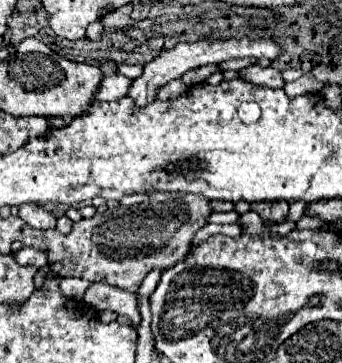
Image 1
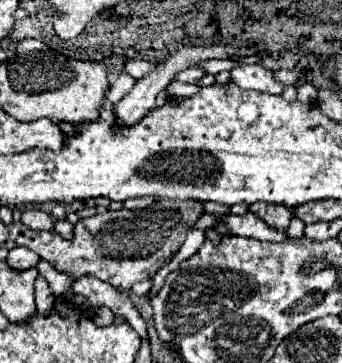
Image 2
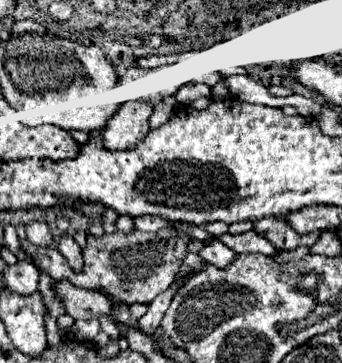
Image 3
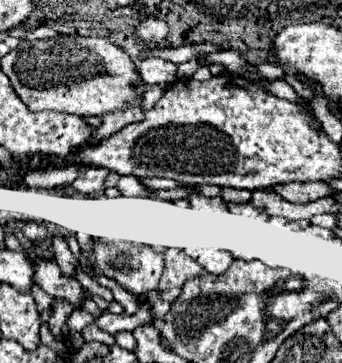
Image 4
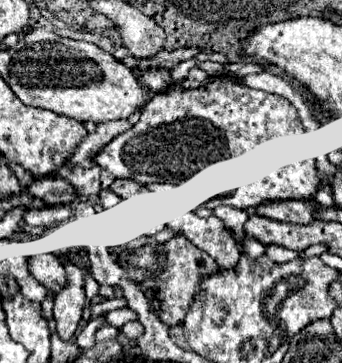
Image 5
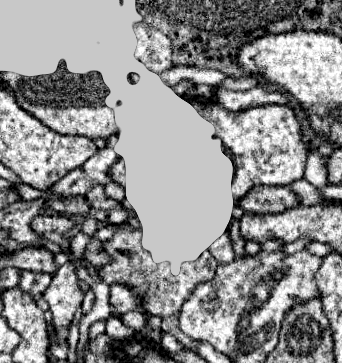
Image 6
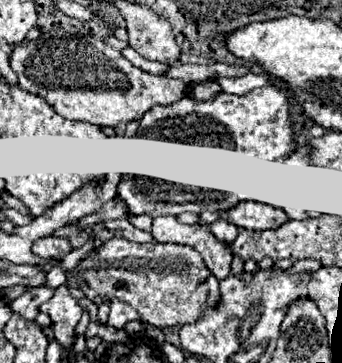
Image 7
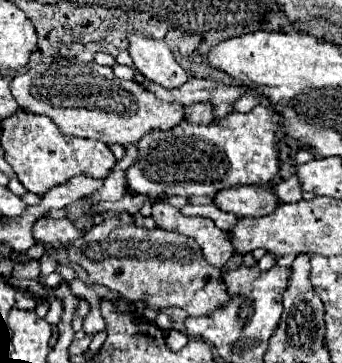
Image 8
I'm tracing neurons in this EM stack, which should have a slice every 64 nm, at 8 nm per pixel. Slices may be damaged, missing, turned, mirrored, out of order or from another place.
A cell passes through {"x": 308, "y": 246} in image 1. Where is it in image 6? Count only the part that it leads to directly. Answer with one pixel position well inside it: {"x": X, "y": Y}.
{"x": 241, "y": 313}

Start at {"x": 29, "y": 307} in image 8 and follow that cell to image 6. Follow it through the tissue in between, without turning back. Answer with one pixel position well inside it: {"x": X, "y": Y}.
{"x": 33, "y": 283}

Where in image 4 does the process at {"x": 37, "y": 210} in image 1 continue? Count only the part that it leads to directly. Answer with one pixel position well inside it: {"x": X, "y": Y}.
{"x": 35, "y": 232}

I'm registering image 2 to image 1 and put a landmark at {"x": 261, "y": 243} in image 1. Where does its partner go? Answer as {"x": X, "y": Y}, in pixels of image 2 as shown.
{"x": 261, "y": 243}

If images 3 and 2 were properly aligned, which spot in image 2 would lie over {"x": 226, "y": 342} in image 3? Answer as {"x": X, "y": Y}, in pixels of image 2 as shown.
{"x": 223, "y": 333}

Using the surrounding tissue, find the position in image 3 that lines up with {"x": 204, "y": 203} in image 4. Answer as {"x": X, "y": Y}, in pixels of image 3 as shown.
{"x": 207, "y": 239}

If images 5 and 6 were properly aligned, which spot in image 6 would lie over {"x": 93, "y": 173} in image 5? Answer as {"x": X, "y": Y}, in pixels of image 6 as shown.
{"x": 99, "y": 187}

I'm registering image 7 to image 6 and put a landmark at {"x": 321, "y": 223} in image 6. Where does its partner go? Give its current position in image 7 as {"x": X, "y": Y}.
{"x": 320, "y": 240}

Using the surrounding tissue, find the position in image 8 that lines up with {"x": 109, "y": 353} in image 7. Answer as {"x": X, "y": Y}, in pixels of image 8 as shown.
{"x": 109, "y": 344}

